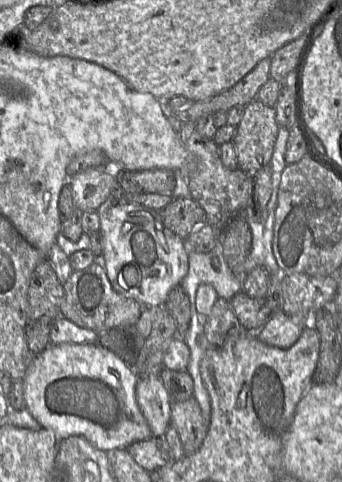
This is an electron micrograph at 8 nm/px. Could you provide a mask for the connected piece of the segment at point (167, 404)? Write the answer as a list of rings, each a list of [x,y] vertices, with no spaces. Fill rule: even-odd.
[[[160,376],[138,378],[136,399],[153,436],[163,436],[170,425],[172,403]]]

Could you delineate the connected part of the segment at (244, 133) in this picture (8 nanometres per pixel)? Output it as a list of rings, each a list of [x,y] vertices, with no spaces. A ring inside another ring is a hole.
[[[254,99],[244,107],[233,143],[238,168],[246,174],[269,166],[278,135],[275,109]]]

